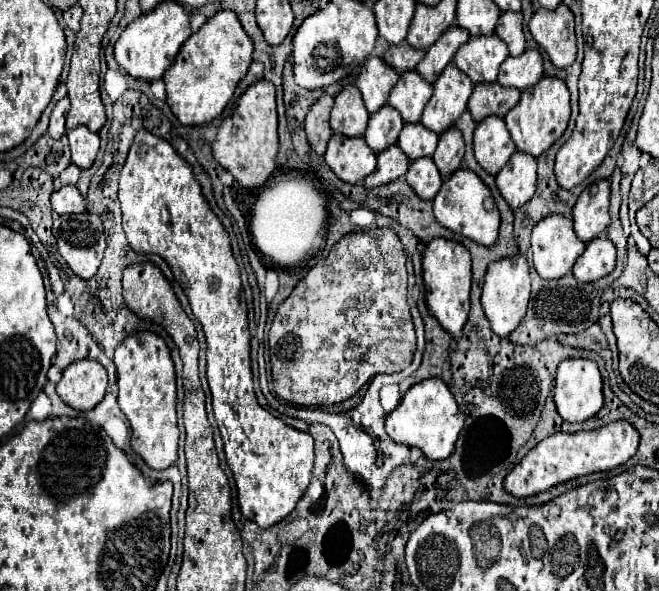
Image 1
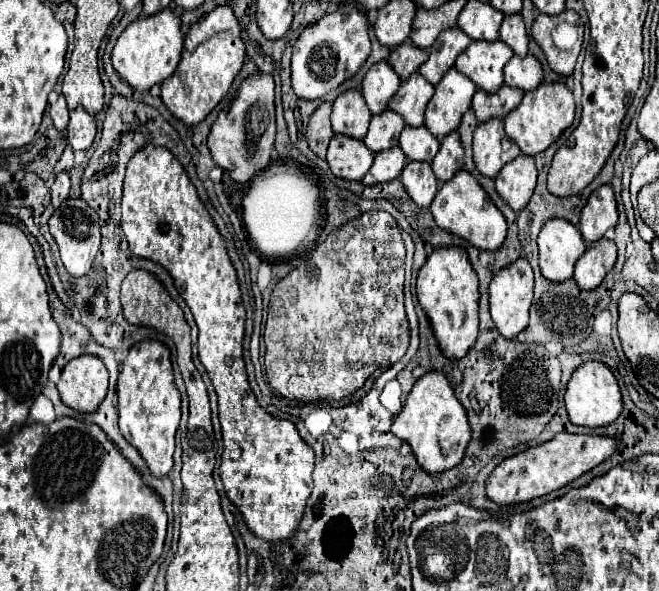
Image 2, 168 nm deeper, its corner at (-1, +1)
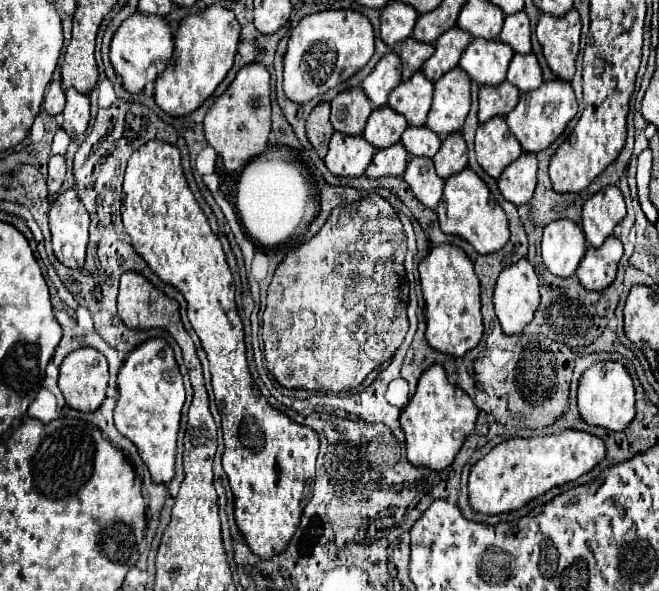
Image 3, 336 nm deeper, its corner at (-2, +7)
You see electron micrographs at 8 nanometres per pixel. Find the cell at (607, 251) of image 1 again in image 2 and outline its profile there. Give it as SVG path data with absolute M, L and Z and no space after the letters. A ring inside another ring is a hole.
M599 239L575 263L573 279L577 279L577 285L581 289L593 289L613 269L615 261L617 261L615 243L609 241L609 239Z

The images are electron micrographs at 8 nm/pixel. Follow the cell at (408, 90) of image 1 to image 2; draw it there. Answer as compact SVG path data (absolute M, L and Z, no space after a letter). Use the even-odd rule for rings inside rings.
M415 73L401 83L397 93L389 101L389 109L399 113L407 125L419 127L423 125L425 105L433 97L433 91L435 87L429 81L425 81L419 73Z

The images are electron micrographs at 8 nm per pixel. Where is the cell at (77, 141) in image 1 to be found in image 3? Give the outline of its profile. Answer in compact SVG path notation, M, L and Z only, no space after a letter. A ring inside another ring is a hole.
M76 89L66 91L66 107L62 111L64 117L64 131L70 137L78 137L86 131L88 121L90 121L90 103L84 93L78 93Z

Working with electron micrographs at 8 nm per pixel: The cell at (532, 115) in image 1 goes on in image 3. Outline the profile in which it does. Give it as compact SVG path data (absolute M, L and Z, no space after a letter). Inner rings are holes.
M548 81L542 83L540 89L536 91L528 91L520 95L518 105L510 111L510 115L506 115L506 123L510 127L510 131L514 133L514 137L520 141L524 151L530 153L538 153L546 147L550 147L566 129L568 121L578 113L578 103L574 97L574 89L568 81Z

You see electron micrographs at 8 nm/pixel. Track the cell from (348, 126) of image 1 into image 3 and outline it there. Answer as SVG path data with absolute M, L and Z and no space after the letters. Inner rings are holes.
M362 87L338 93L330 105L332 105L330 121L334 131L342 131L346 135L360 135L364 131L368 115L374 109L374 105L364 95Z

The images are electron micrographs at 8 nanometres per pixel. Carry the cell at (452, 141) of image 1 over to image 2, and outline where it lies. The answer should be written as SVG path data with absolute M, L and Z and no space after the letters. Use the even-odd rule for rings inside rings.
M453 131L449 133L439 147L439 153L435 155L433 163L431 163L435 177L445 183L449 177L453 177L459 169L463 169L463 147L461 147L461 139L459 133Z

